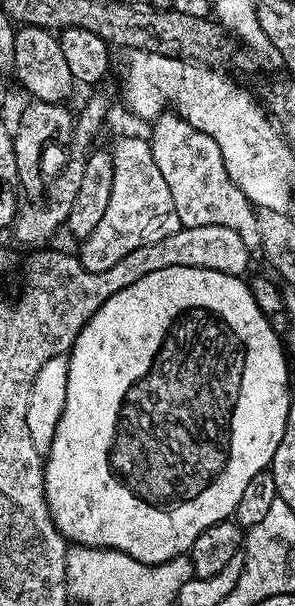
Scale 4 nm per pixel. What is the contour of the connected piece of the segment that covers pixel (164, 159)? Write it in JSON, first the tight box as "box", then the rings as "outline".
{"box":[148,112,261,247],"outline":[[[176,112],[159,114],[151,126],[154,127],[148,133],[148,141],[152,160],[156,168],[160,168],[160,176],[164,176],[168,192],[172,192],[179,227],[204,228],[208,224],[220,224],[220,228],[232,228],[246,246],[261,247],[258,210],[248,196],[232,184],[232,176],[228,176],[228,168],[224,168],[224,156],[220,156],[216,140],[200,132],[200,128],[192,128],[192,124]]]}

